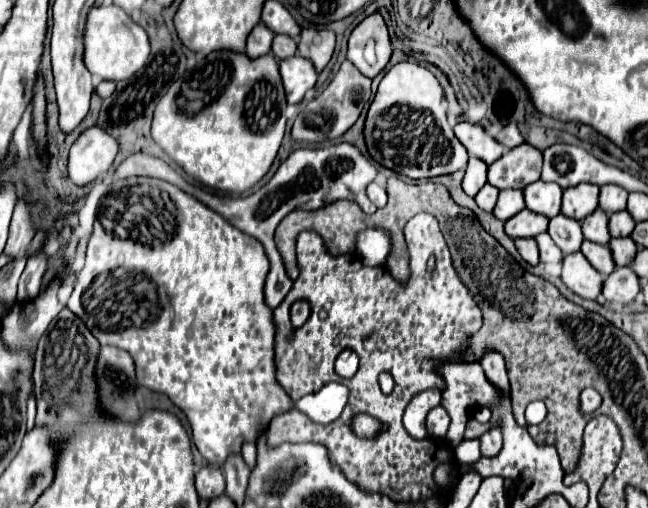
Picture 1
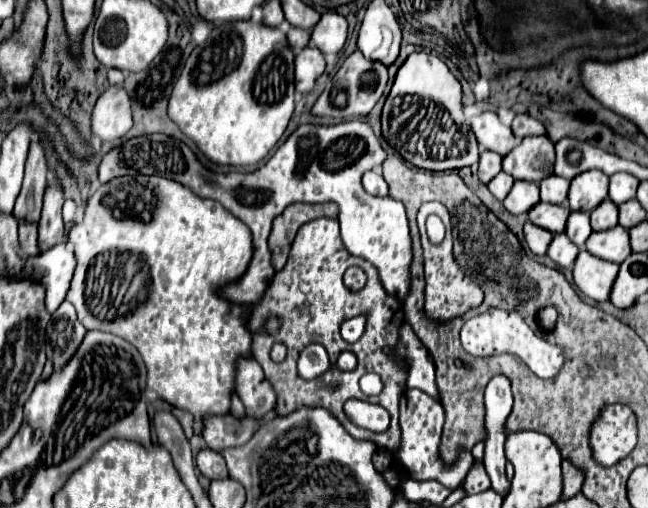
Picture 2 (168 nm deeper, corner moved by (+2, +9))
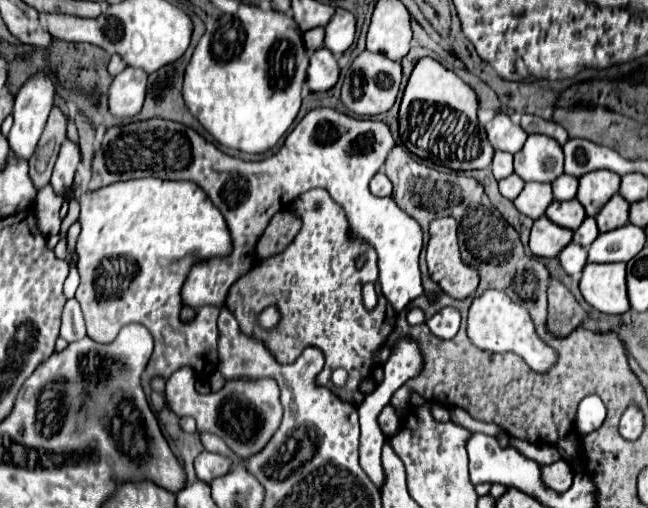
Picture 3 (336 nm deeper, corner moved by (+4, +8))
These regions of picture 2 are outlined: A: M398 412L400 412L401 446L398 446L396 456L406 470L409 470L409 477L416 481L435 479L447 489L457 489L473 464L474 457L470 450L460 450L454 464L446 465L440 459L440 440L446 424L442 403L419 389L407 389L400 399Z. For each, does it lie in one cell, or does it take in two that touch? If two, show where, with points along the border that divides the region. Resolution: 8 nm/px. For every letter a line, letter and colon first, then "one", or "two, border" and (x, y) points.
A: one

